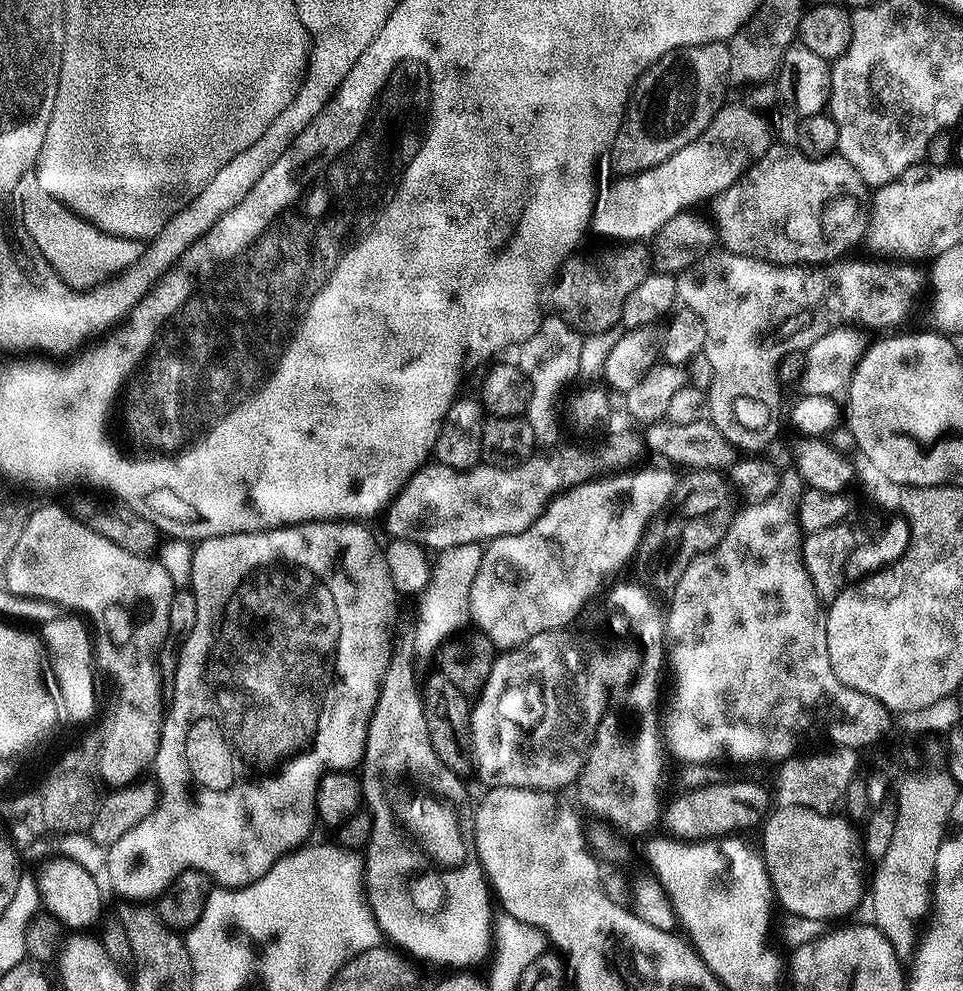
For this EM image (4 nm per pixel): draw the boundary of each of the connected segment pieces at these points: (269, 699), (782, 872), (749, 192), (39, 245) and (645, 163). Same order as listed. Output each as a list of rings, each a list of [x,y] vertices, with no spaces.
[[[313,522],[310,524],[293,524],[282,528],[270,528],[267,532],[243,532],[233,536],[212,536],[208,540],[201,540],[195,545],[192,554],[192,583],[190,591],[196,599],[196,621],[190,631],[183,637],[184,645],[179,645],[178,666],[176,667],[176,677],[174,678],[174,694],[170,697],[170,703],[166,708],[164,723],[160,729],[160,745],[156,751],[154,761],[154,773],[156,772],[157,783],[161,789],[161,803],[153,809],[134,830],[130,830],[132,835],[132,897],[134,902],[150,902],[159,897],[161,892],[168,889],[168,885],[179,874],[187,868],[197,868],[200,872],[207,874],[209,881],[215,882],[221,888],[245,888],[247,884],[253,884],[262,874],[266,874],[276,865],[277,862],[288,855],[289,852],[301,847],[304,840],[312,832],[312,824],[316,820],[316,786],[320,777],[326,770],[352,770],[364,759],[364,747],[368,737],[368,727],[372,721],[372,712],[378,702],[378,694],[382,686],[382,678],[388,669],[388,663],[392,657],[392,642],[394,639],[394,627],[392,623],[396,620],[396,599],[398,593],[394,582],[390,578],[390,570],[386,566],[384,548],[376,545],[376,540],[363,528],[360,522]]]
[[[777,807],[765,819],[762,825],[764,831],[762,855],[768,868],[768,881],[772,884],[775,899],[779,907],[781,904],[785,908],[783,910],[785,913],[835,922],[839,916],[855,910],[860,895],[863,892],[865,895],[866,882],[860,878],[862,860],[858,855],[858,834],[852,829],[853,825],[843,815],[822,815],[810,808]]]
[[[773,146],[766,154],[762,154],[762,158],[744,169],[734,186],[716,197],[714,226],[718,231],[719,243],[734,254],[753,256],[756,260],[765,260],[771,264],[825,266],[847,257],[847,252],[860,239],[865,239],[870,227],[870,208],[866,203],[869,196],[868,185],[843,156],[833,154],[817,158],[805,156],[792,146]]]
[[[34,170],[22,174],[13,195],[17,205],[20,204],[22,226],[36,246],[35,251],[69,288],[91,290],[119,277],[138,262],[145,250],[145,245],[139,240],[111,236],[95,228],[90,221],[75,216],[60,200],[43,189]]]
[[[724,42],[675,48],[649,66],[632,89],[632,97],[628,99],[628,107],[624,109],[624,121],[610,149],[612,168],[616,174],[635,176],[637,172],[644,172],[666,162],[678,150],[694,142],[694,138],[698,138],[698,134],[702,134],[702,130],[710,126],[716,112],[725,107],[724,91],[730,88],[729,70],[730,50]]]

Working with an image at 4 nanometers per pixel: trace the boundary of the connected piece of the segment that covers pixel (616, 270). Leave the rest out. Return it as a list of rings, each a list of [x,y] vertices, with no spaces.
[[[643,243],[617,248],[620,249],[613,256],[606,257],[601,264],[591,264],[581,254],[569,256],[558,273],[558,279],[551,285],[555,315],[584,336],[619,325],[626,298],[630,298],[630,294],[634,294],[634,290],[638,290],[638,286],[642,286],[644,279],[650,275],[650,252]]]

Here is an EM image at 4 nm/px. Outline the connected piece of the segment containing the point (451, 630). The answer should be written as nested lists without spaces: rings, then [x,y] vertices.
[[[463,544],[445,548],[437,556],[440,557],[435,557],[432,580],[419,597],[420,621],[414,624],[416,650],[420,654],[435,653],[445,640],[469,627],[470,586],[474,586],[474,574],[478,574],[478,566],[482,566],[484,548],[478,544]]]

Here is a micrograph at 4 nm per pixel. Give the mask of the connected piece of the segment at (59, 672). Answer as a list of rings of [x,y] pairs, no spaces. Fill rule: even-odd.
[[[74,614],[60,615],[64,616],[51,617],[48,623],[41,625],[40,637],[44,641],[46,666],[58,693],[63,719],[72,724],[80,724],[96,710],[94,640],[91,631],[88,632],[86,628],[87,623],[81,617]]]

